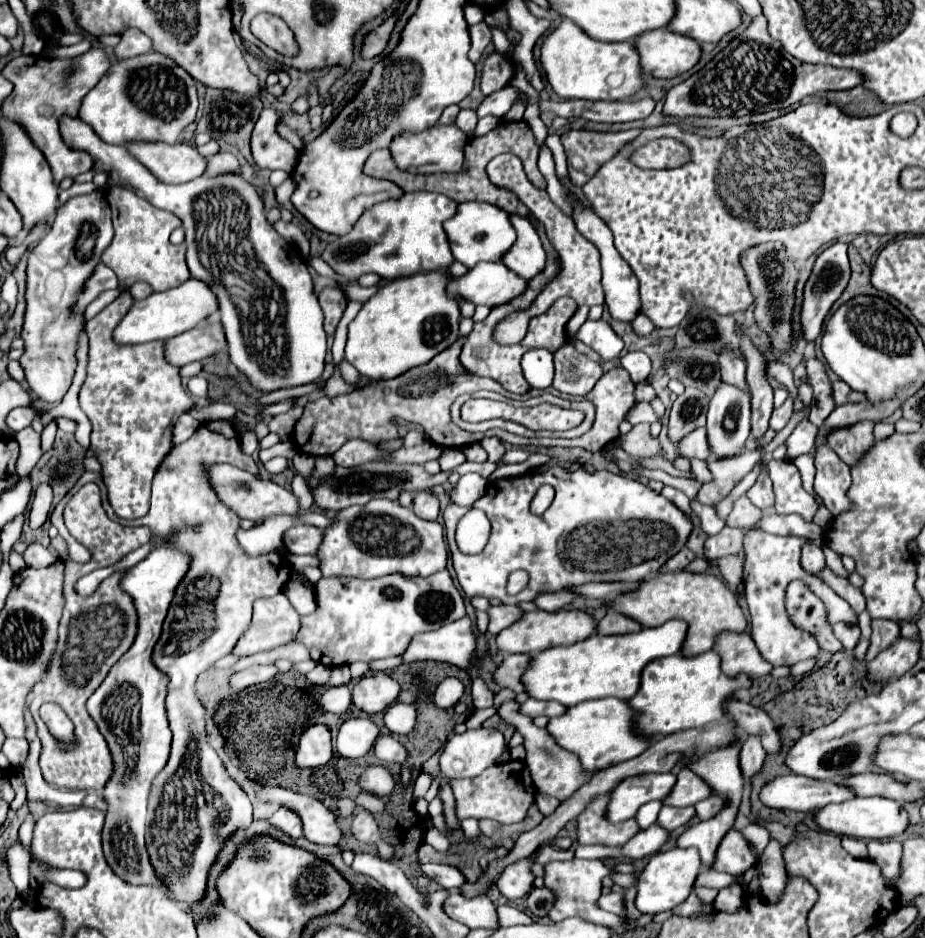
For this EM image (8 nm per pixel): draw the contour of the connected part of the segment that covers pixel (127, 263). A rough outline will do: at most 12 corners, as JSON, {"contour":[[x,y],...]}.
{"contour":[[111,184],[115,238],[103,264],[119,290],[145,280],[155,292],[191,274],[169,242],[181,220]]}

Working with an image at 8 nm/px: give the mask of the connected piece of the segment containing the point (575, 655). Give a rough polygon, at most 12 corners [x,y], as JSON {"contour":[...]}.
{"contour":[[687,622],[593,634],[533,656],[529,696],[631,700],[641,670],[679,654]]}

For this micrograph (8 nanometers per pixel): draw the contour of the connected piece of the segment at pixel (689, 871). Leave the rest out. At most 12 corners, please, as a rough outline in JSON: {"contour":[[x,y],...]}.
{"contour":[[695,848],[653,854],[639,874],[643,914],[679,906],[701,860]]}

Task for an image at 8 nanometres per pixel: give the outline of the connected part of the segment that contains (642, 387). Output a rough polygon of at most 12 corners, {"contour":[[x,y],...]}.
{"contour":[[649,382],[635,388],[637,402],[649,402],[655,398],[655,390]]}

